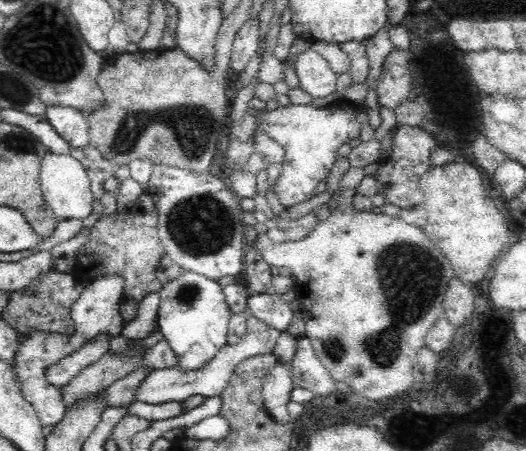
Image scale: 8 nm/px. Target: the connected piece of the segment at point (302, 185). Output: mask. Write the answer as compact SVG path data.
M344 98L343 106L326 106L316 107L314 104L294 104L290 103L287 106L270 107L264 110L263 113L258 116L259 120L258 129L268 138L276 141L276 144L280 145L284 149L284 156L280 158L280 174L278 179L275 181L274 193L280 204L288 209L299 202L304 202L313 197L314 189L318 186L321 181L326 182L334 161L337 158L336 150L340 148L341 144L359 138L361 131L361 125L357 120L357 108L348 106L346 103L347 99Z

